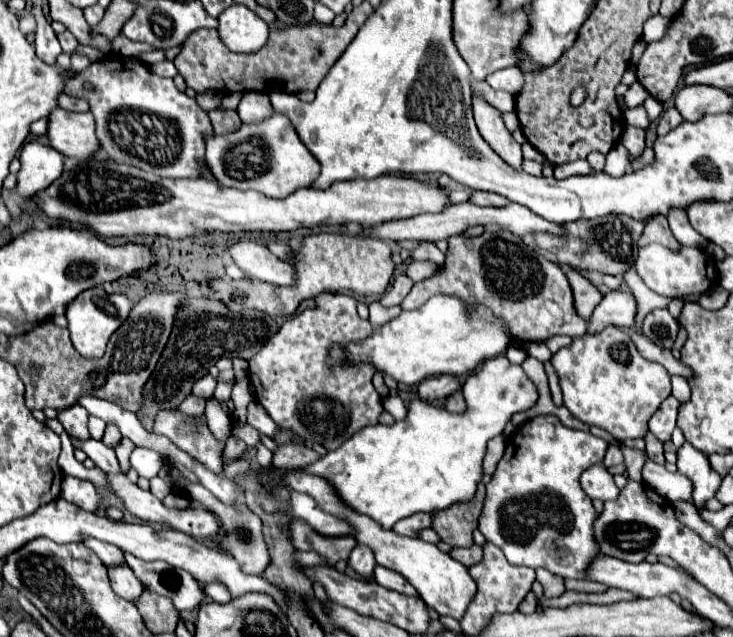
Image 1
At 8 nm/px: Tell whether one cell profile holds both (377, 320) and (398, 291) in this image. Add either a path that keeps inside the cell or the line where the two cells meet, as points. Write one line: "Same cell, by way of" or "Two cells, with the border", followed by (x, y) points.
Two cells, with the border (378, 299), (380, 301), (380, 304), (383, 304), (387, 307), (396, 307), (401, 305)

